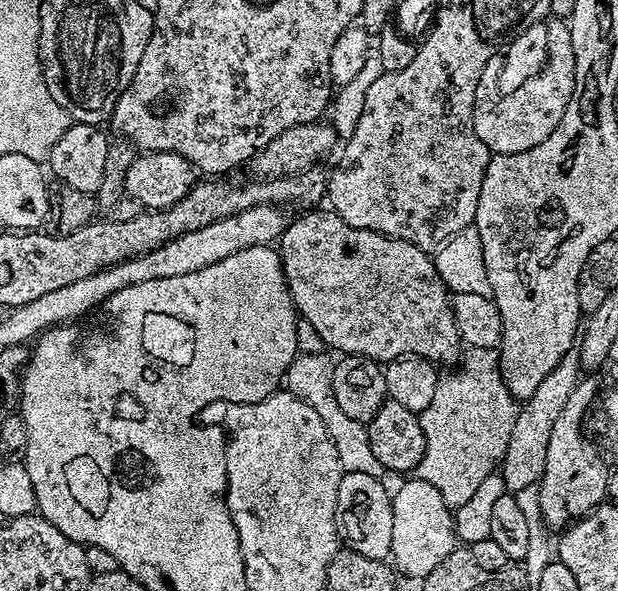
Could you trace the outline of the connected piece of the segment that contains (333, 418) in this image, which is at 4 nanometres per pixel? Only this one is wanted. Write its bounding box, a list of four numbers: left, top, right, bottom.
[286,353,385,478]

